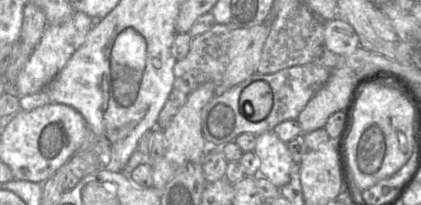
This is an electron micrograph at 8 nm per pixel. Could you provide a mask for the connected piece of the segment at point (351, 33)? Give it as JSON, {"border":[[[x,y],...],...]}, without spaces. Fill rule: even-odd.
{"border":[[[336,16],[326,22],[324,46],[340,57],[345,57],[360,46],[360,41],[354,28],[347,21]]]}

